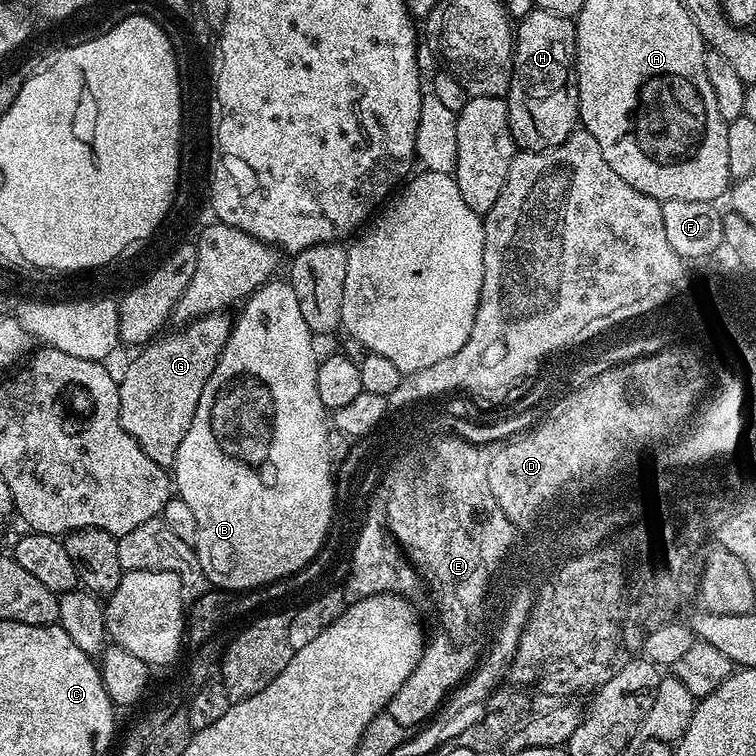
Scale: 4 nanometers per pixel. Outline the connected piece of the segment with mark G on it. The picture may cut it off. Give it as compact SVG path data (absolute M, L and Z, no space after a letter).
M224 312L201 316L183 330L172 330L176 332L143 345L129 362L124 377L119 377L118 414L122 426L126 434L142 446L146 458L154 458L158 466L171 469L175 465L178 446L182 446L182 438L186 438L190 422L194 422L198 398L202 398L202 390L214 374L214 366L218 366L233 323L233 317Z

